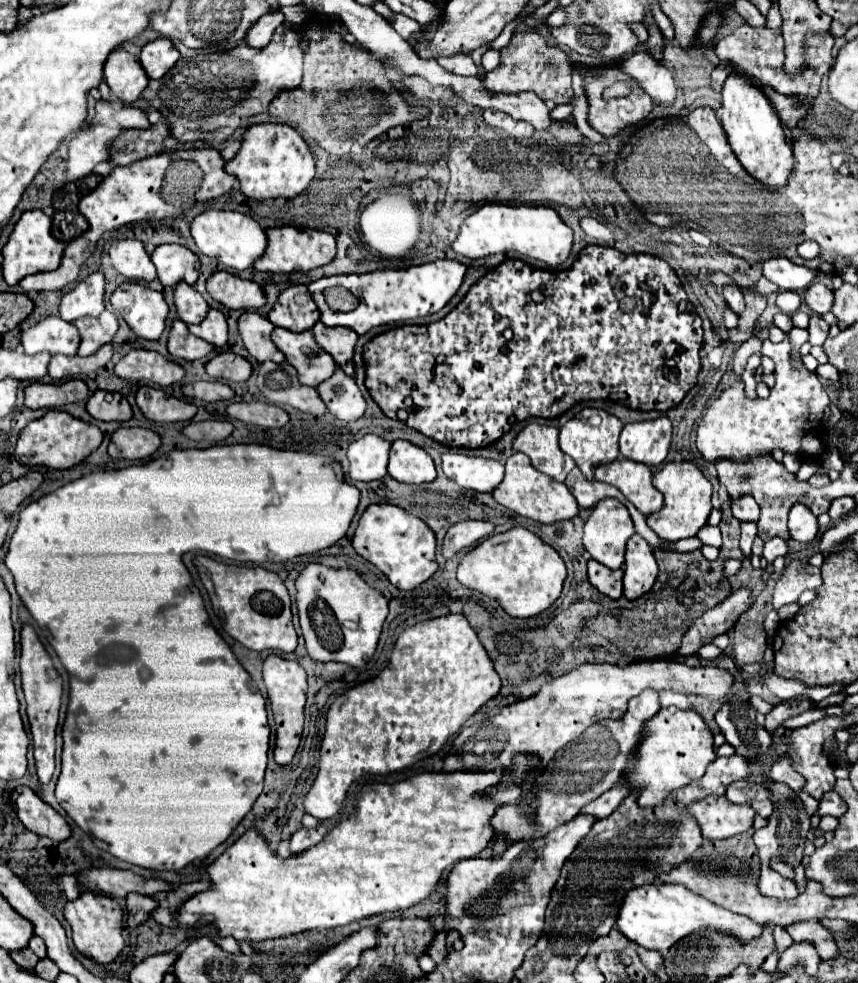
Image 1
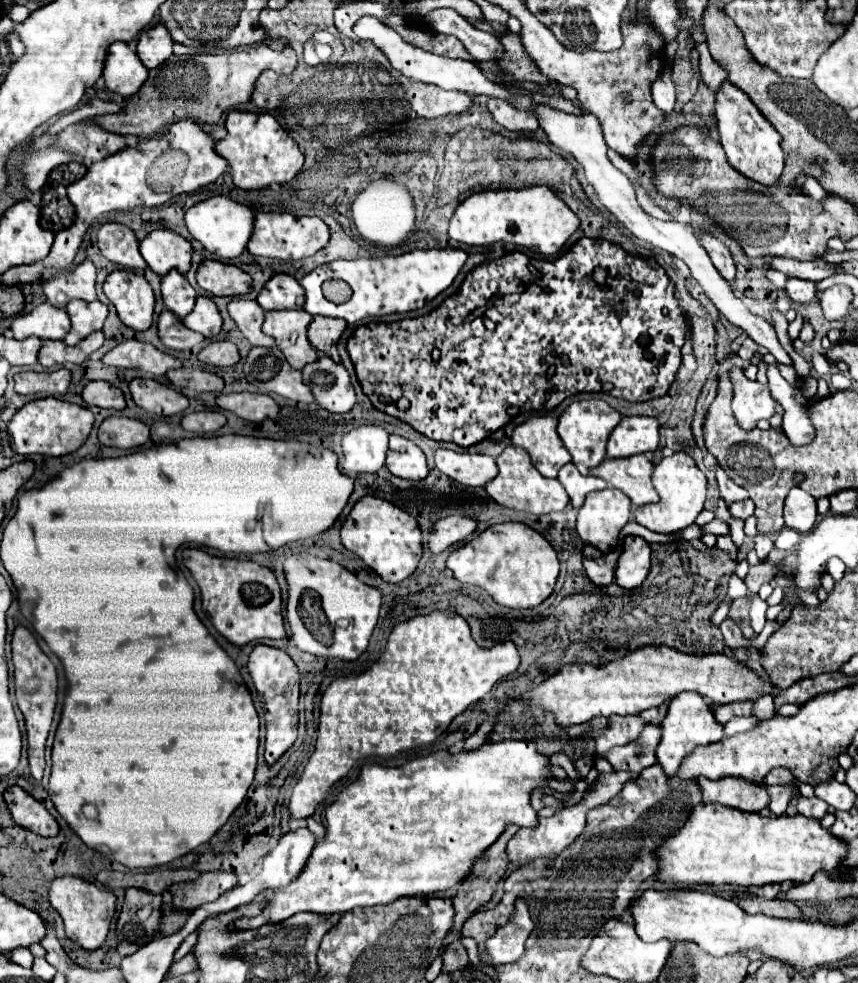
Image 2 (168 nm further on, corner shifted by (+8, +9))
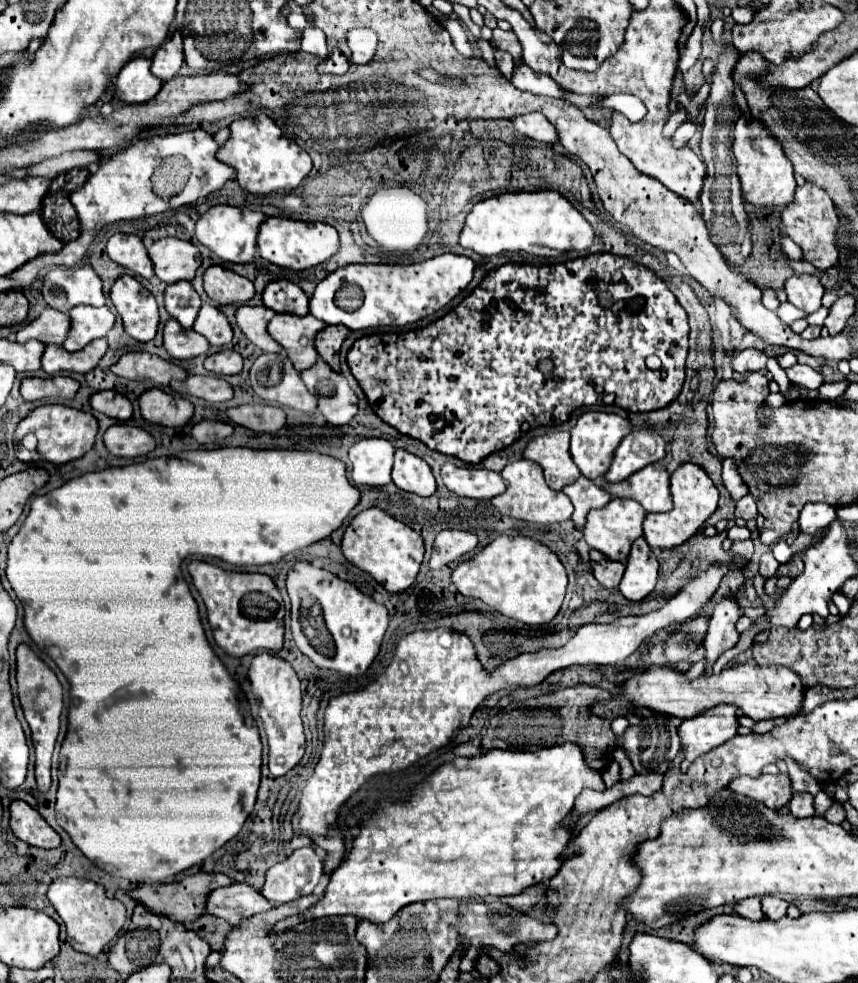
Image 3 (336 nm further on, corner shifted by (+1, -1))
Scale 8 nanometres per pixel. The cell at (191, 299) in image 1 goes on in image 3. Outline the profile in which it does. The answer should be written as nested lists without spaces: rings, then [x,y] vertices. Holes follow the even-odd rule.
[[[177,281],[165,289],[165,309],[181,327],[193,327],[199,307],[201,299],[189,281]]]

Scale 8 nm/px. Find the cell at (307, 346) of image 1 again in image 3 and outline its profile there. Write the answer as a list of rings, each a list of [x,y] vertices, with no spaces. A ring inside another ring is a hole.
[[[277,313],[269,321],[269,333],[271,337],[285,347],[291,363],[297,371],[309,369],[317,361],[317,351],[313,345],[315,333],[325,327],[323,321],[319,321],[313,315],[291,315],[291,313]]]

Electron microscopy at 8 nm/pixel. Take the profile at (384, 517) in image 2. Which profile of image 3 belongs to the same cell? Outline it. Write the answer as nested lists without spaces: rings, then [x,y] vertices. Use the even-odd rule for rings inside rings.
[[[365,509],[345,529],[341,551],[349,563],[369,573],[389,593],[401,593],[415,581],[423,561],[423,539],[409,525],[393,519],[381,509]]]

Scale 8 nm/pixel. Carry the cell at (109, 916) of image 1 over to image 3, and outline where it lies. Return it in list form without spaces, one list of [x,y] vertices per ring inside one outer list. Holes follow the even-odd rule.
[[[59,877],[59,879],[51,881],[47,897],[49,897],[51,905],[55,907],[55,911],[59,913],[59,917],[67,925],[67,943],[73,949],[87,953],[87,955],[99,955],[103,951],[103,947],[117,937],[117,933],[121,931],[121,927],[127,919],[125,905],[117,899],[109,899],[105,895],[105,889],[89,879]]]

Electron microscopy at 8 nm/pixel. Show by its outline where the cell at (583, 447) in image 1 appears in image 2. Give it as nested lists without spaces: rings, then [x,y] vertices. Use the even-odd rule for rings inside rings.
[[[588,399],[588,401],[574,401],[570,407],[560,415],[558,419],[558,435],[572,455],[572,463],[578,467],[582,475],[588,475],[588,471],[596,465],[600,465],[606,459],[606,443],[612,429],[620,423],[620,413],[612,409],[608,403],[600,399]]]

